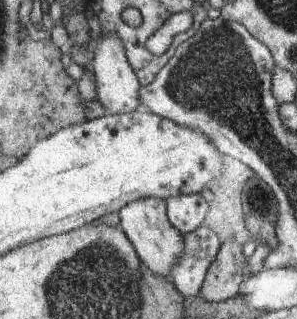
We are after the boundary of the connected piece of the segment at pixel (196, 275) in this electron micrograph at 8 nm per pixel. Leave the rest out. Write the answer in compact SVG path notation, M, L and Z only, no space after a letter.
M199 226L195 231L186 232L184 240L186 243L184 257L176 263L176 267L172 271L171 281L173 281L184 297L201 296L206 275L220 254L223 241L221 241L220 235L217 235L212 227L207 226Z

